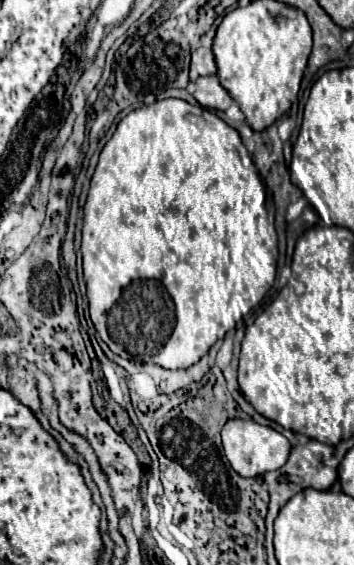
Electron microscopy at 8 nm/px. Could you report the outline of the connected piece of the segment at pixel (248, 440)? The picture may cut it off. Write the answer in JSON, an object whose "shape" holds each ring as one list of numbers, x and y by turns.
{"shape":[[230,419,221,431,222,446,232,469,242,477,256,477,266,471,280,469,290,455,290,441,272,427,258,425,255,421]]}

